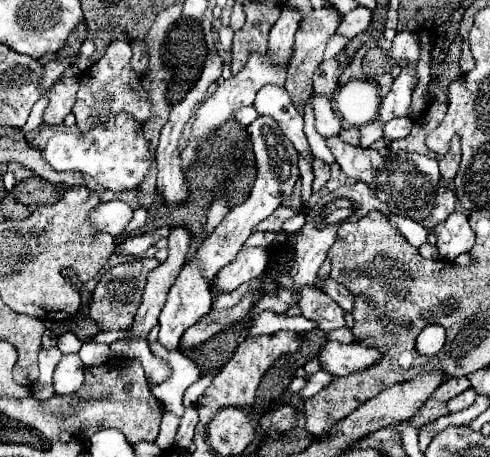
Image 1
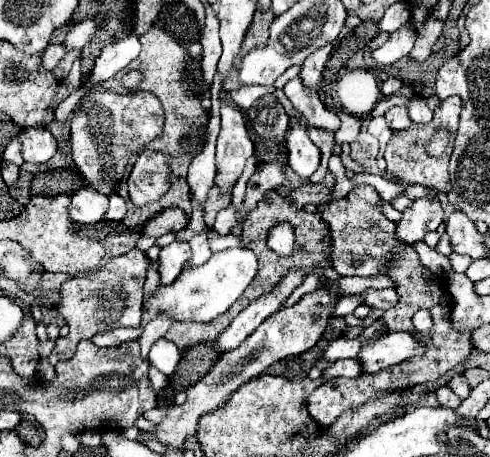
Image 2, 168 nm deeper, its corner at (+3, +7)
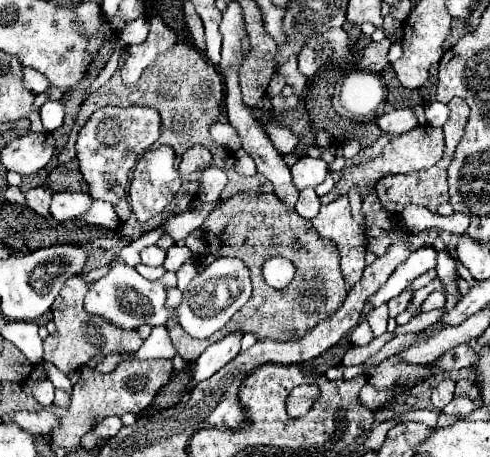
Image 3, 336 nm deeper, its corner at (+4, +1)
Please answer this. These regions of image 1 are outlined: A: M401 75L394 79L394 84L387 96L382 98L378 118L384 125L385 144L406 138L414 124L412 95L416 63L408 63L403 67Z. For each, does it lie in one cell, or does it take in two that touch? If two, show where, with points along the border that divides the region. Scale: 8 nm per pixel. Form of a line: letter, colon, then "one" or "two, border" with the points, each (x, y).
A: two, border (412, 117), (396, 116), (385, 123)

